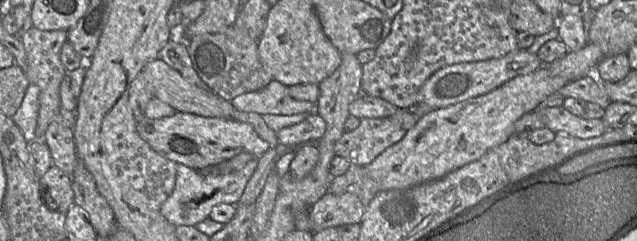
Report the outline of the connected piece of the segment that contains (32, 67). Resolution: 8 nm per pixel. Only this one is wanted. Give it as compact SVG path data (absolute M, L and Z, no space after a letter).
M33 26L24 32L21 40L27 57L24 73L29 83L37 85L40 89L39 114L36 127L36 140L34 141L43 142L49 124L54 118L62 114L60 87L67 71L61 62L60 51L63 44L67 42L67 31L46 31Z

